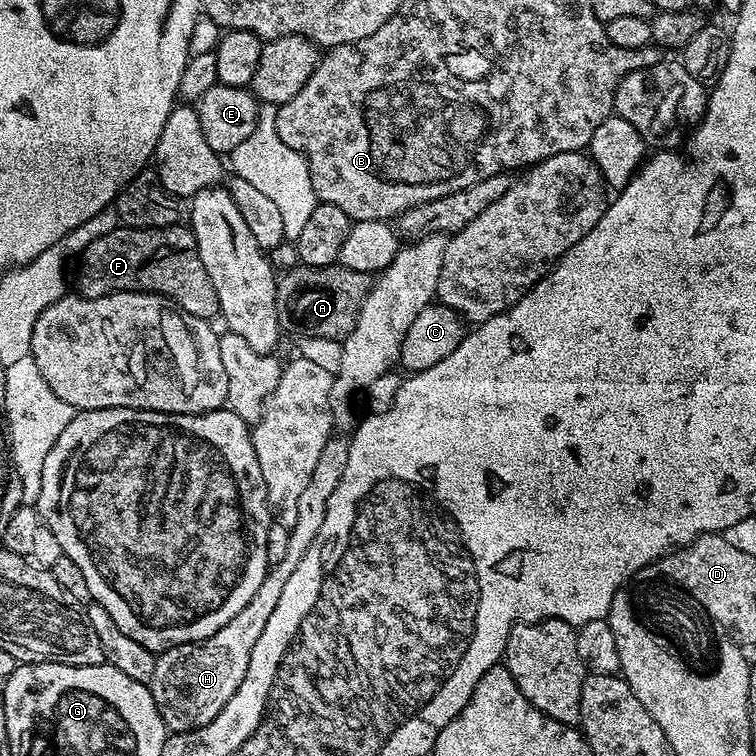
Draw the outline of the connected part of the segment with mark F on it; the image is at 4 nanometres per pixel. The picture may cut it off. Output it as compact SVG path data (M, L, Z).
M183 223L167 224L165 228L117 226L112 232L102 234L96 241L90 242L79 254L78 262L80 277L76 280L75 291L85 300L102 298L111 292L158 292L183 312L189 312L203 320L212 322L220 316L220 303L214 282L210 282L210 274L206 274L206 266L202 266L191 227Z

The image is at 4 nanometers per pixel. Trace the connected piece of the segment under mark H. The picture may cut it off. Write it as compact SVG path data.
M333 435L331 440L322 446L322 454L314 465L314 474L310 474L310 483L303 488L298 497L298 518L294 526L288 529L289 542L282 562L269 567L262 578L262 586L254 590L254 598L215 632L210 638L197 640L194 644L180 644L177 648L166 648L156 657L154 678L150 685L152 697L164 719L164 726L169 733L189 732L195 728L206 726L218 718L218 714L234 698L234 690L242 686L242 678L246 678L246 670L250 662L250 654L254 650L254 642L262 638L262 630L266 622L270 622L270 614L274 614L278 606L278 598L282 594L282 586L286 586L286 578L294 574L298 562L302 562L302 554L310 550L322 522L326 522L326 506L330 494L338 490L338 482L342 482L342 474L346 470L348 457L348 440L343 435Z

